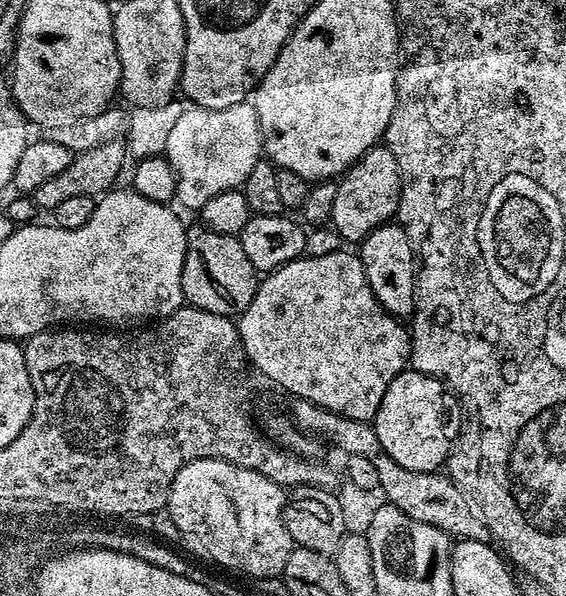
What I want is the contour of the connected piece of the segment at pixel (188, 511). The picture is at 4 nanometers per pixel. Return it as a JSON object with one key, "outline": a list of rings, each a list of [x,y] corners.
{"outline":[[[202,458],[174,474],[166,513],[181,537],[197,540],[214,563],[257,578],[279,577],[294,547],[284,525],[285,499],[285,489],[254,470]]]}

